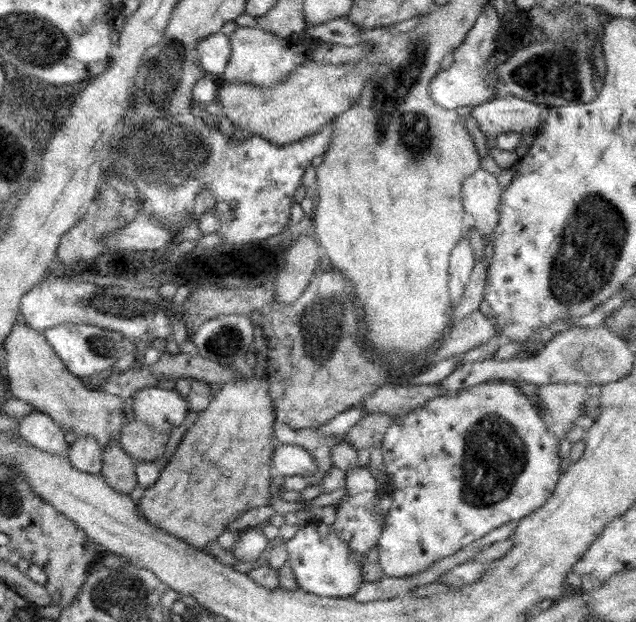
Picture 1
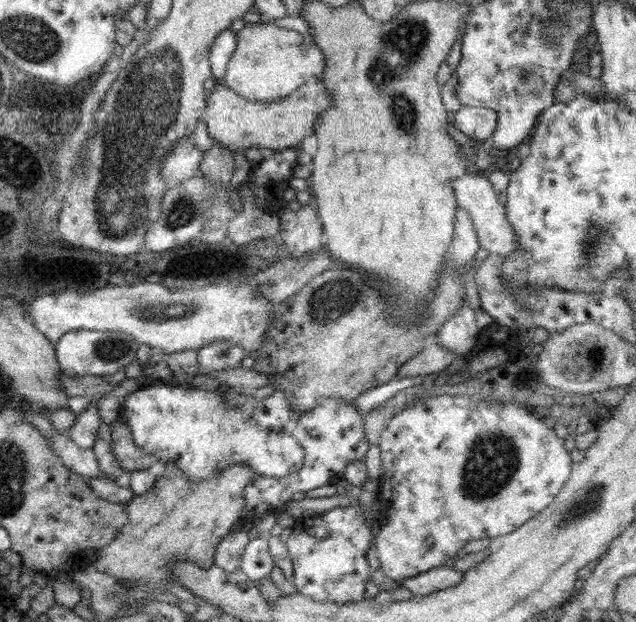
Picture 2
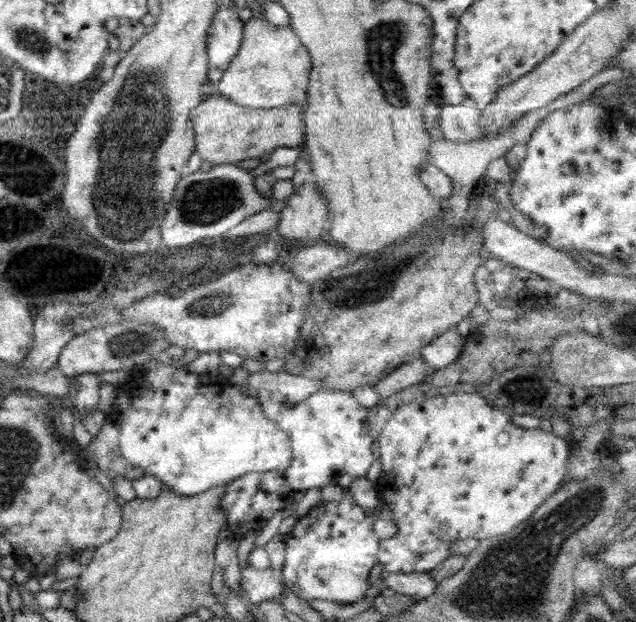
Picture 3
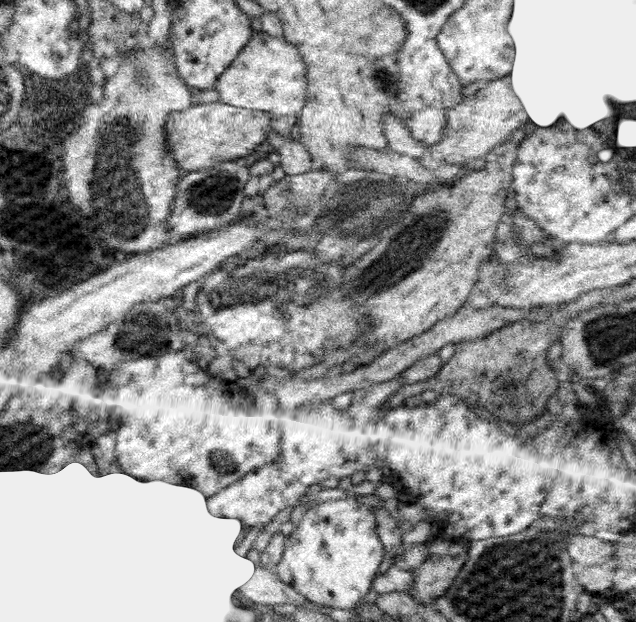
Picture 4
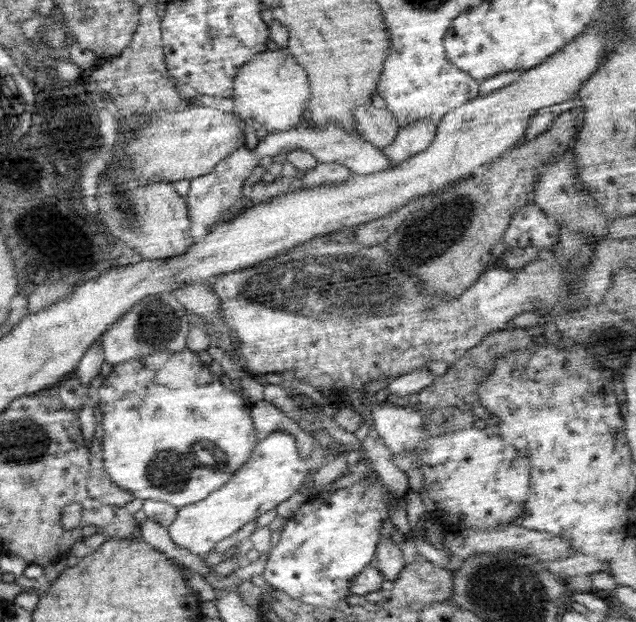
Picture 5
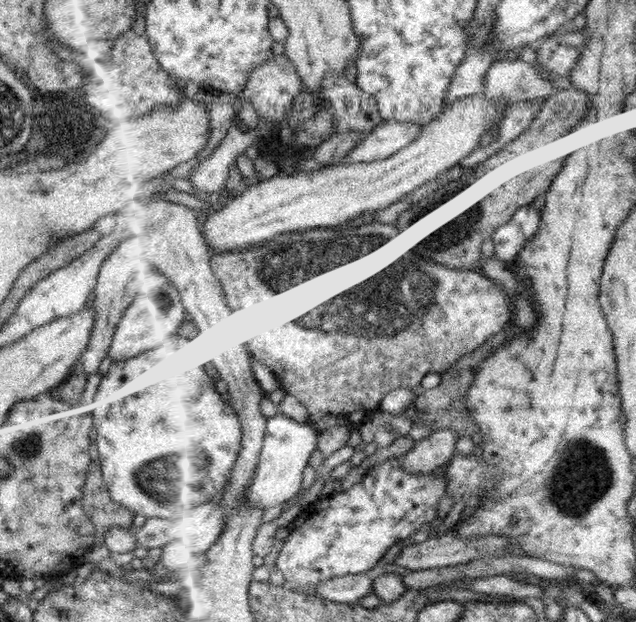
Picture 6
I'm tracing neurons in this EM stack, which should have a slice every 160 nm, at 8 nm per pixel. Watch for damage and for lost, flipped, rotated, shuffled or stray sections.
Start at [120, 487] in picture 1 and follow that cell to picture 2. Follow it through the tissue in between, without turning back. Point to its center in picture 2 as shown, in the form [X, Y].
[103, 448]

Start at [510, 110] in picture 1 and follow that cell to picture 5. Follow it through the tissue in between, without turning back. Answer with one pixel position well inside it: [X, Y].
[412, 139]

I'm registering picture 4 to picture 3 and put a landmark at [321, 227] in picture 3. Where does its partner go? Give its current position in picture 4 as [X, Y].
[315, 226]

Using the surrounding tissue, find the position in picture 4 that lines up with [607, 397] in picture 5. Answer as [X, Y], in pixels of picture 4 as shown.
[601, 396]

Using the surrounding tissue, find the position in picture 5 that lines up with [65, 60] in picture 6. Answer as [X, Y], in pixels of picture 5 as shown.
[67, 64]

